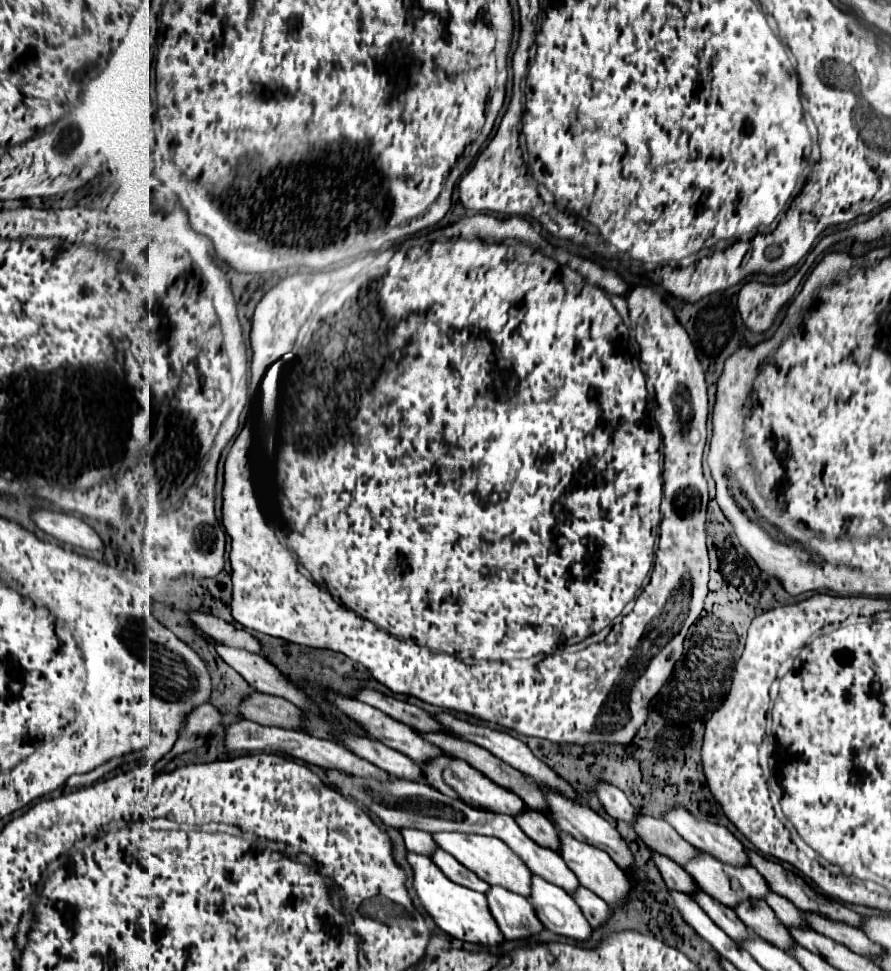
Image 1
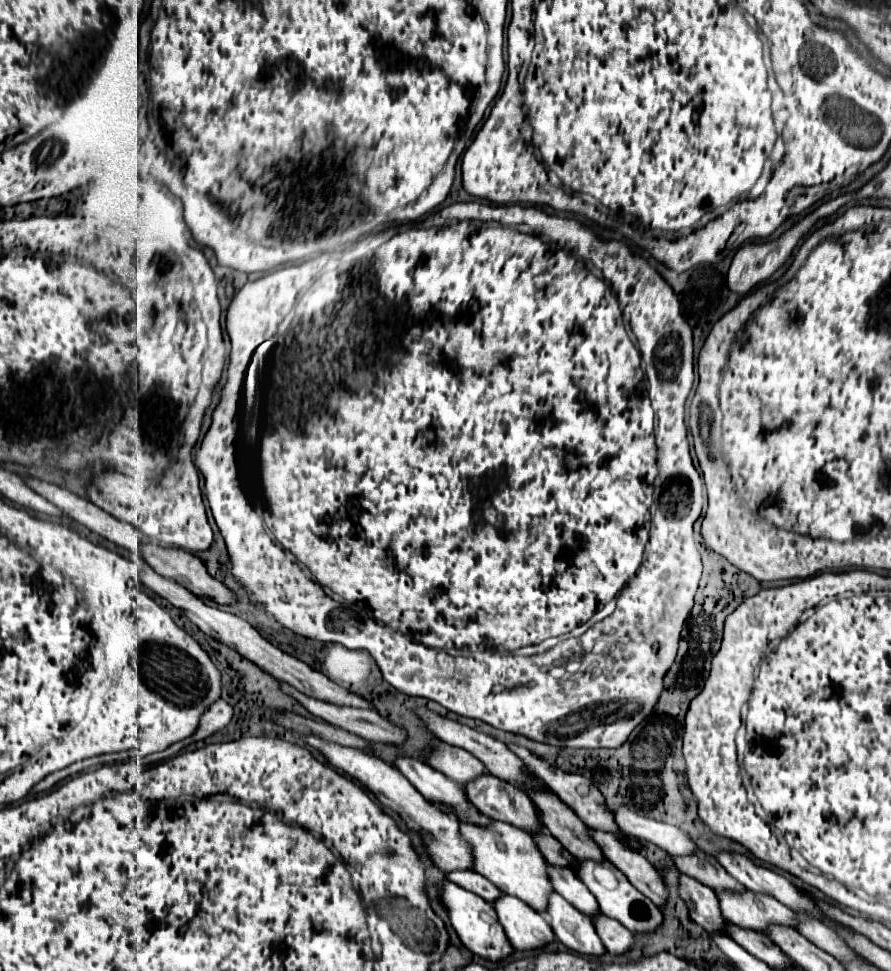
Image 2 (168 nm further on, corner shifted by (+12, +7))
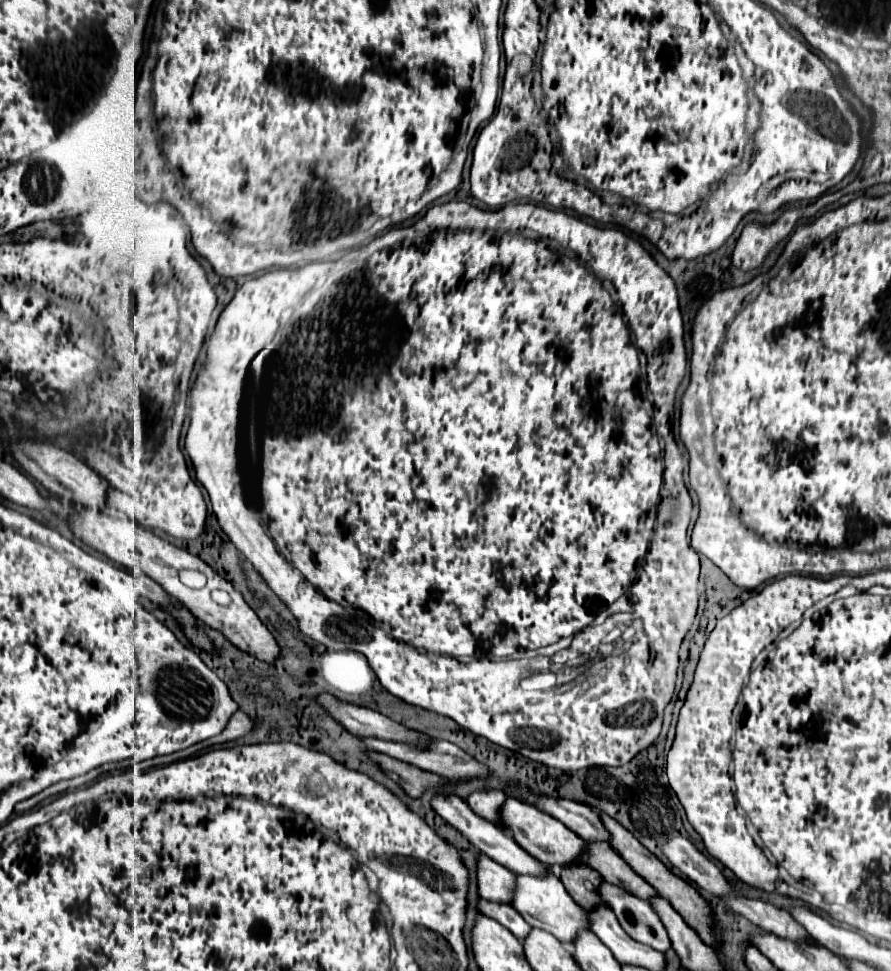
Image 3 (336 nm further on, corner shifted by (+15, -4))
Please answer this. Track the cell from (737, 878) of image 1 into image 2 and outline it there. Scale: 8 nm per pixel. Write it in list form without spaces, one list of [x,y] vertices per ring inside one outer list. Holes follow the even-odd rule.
[[[722,890],[716,892],[716,898],[720,902],[722,916],[744,928],[756,928],[764,932],[766,924],[786,924],[786,926],[796,924],[792,910],[780,904],[770,894],[752,892],[752,890],[744,890],[744,892]]]

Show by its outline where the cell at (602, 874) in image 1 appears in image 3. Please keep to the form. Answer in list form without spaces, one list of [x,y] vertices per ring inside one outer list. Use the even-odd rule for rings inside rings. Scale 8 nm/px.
[[[603,883],[599,893],[607,901],[607,905],[615,911],[621,927],[629,937],[663,953],[671,949],[669,935],[659,915],[653,911],[653,907],[647,901],[637,899],[635,895],[609,883]]]

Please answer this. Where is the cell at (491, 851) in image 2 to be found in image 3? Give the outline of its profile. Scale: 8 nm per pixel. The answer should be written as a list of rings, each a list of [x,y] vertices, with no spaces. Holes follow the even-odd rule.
[[[547,867],[547,875],[541,877],[517,875],[517,891],[515,891],[515,901],[511,905],[521,913],[525,921],[529,921],[531,927],[555,935],[561,943],[573,943],[579,931],[589,929],[589,913],[571,899],[559,877],[553,875],[551,867]]]

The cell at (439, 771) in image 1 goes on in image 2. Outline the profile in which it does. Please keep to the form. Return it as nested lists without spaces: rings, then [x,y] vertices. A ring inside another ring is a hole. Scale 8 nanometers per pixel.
[[[490,772],[476,776],[464,786],[468,802],[492,820],[508,822],[526,832],[538,832],[542,824],[536,820],[536,806],[518,786],[504,782]]]

